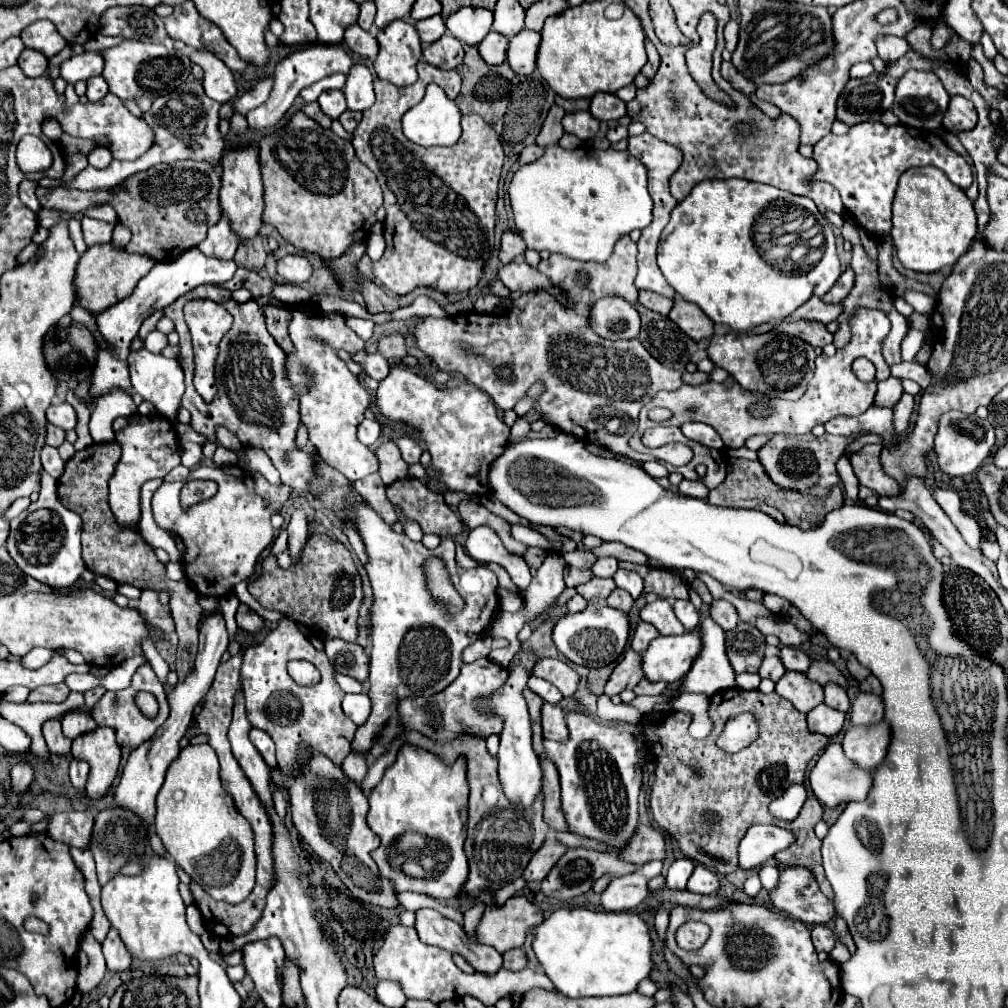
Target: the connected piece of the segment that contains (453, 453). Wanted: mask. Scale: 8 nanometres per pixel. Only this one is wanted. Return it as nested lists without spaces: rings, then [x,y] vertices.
[[[402,363],[390,365],[390,373],[376,389],[376,409],[390,421],[410,427],[426,443],[432,463],[430,467],[409,467],[408,476],[424,483],[440,481],[448,489],[460,489],[474,495],[488,493],[490,463],[504,453],[510,427],[504,425],[492,399],[472,383],[454,389],[438,389],[434,383]]]

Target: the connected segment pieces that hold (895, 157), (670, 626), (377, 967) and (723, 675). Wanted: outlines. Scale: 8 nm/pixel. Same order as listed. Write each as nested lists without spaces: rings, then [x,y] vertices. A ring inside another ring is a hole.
[[[866,121],[850,127],[848,135],[826,135],[814,145],[814,155],[818,161],[816,177],[834,185],[844,201],[844,207],[854,215],[856,223],[870,235],[884,235],[890,231],[892,199],[900,175],[910,167],[934,165],[942,169],[954,185],[968,189],[972,183],[972,171],[962,155],[952,151],[942,137],[936,133],[926,133],[924,137],[916,129],[904,125],[886,127],[880,121]]]
[[[656,599],[654,603],[648,603],[640,611],[640,619],[646,623],[652,623],[660,635],[682,635],[684,627],[676,619],[672,605],[666,599]]]
[[[394,925],[390,929],[382,949],[374,955],[374,971],[376,971],[378,979],[392,979],[392,981],[402,983],[404,993],[410,999],[430,999],[434,1003],[448,1001],[448,999],[460,999],[462,995],[474,995],[484,1005],[494,1005],[500,997],[504,997],[512,991],[526,993],[532,987],[546,987],[546,989],[550,987],[550,989],[554,989],[552,981],[546,977],[538,962],[529,963],[526,969],[520,971],[520,973],[500,969],[492,977],[486,977],[482,973],[466,975],[454,965],[450,951],[444,951],[440,947],[430,947],[430,945],[422,943],[420,937],[416,935],[416,929],[414,927],[404,927],[404,925]]]
[[[704,617],[698,631],[702,639],[702,651],[694,659],[684,679],[684,691],[714,695],[716,691],[732,689],[736,683],[734,671],[726,657],[725,631],[714,623],[712,617]]]

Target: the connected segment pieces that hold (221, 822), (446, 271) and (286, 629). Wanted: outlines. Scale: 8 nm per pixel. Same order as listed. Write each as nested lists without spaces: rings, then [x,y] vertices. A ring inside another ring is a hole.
[[[204,743],[204,745],[188,745],[180,751],[178,759],[168,767],[164,787],[158,793],[158,813],[156,813],[156,833],[162,839],[168,855],[202,887],[208,891],[210,897],[226,901],[226,903],[240,903],[244,901],[256,883],[256,851],[254,851],[254,835],[250,823],[236,811],[232,797],[222,789],[220,777],[218,777],[218,755],[216,751]],[[214,857],[222,863],[222,869],[216,873],[202,873],[202,859]],[[224,859],[238,859],[240,867],[232,877],[224,877]]]
[[[446,33],[442,39],[426,45],[422,49],[422,57],[426,63],[424,61],[418,63],[418,81],[414,85],[396,87],[378,77],[374,79],[376,103],[362,113],[362,121],[354,131],[352,145],[356,149],[356,157],[370,171],[374,171],[384,191],[386,251],[382,259],[374,263],[376,279],[396,295],[406,295],[418,285],[432,285],[442,293],[452,295],[452,293],[468,291],[478,283],[482,267],[494,247],[494,207],[498,197],[498,181],[500,181],[504,151],[498,135],[492,131],[488,123],[478,125],[482,127],[482,133],[478,133],[478,137],[460,137],[460,141],[454,147],[424,149],[410,143],[404,137],[400,119],[408,109],[412,109],[418,103],[418,95],[424,95],[430,83],[438,83],[452,99],[460,93],[460,75],[456,71],[444,71],[444,69],[456,69],[462,63],[464,47],[456,37]]]
[[[282,619],[268,637],[254,647],[248,647],[242,659],[240,681],[246,695],[246,713],[252,727],[266,731],[276,743],[278,765],[284,771],[294,769],[294,761],[298,755],[298,745],[306,743],[314,749],[320,749],[334,763],[342,763],[350,753],[350,739],[356,733],[356,725],[342,711],[344,691],[334,681],[334,667],[328,661],[324,651],[316,651],[314,645],[304,637],[296,621]],[[290,659],[308,659],[318,671],[322,679],[314,687],[300,687],[286,671],[286,663]]]

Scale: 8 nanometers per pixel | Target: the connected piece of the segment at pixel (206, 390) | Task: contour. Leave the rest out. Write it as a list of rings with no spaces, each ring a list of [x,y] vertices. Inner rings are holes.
[[[194,299],[184,305],[184,317],[188,323],[188,329],[192,333],[192,343],[194,343],[194,361],[196,361],[196,373],[194,373],[194,387],[196,391],[206,399],[212,401],[216,393],[216,381],[214,381],[214,359],[218,355],[218,343],[224,337],[224,333],[232,325],[232,315],[218,303],[208,301],[208,299]]]

